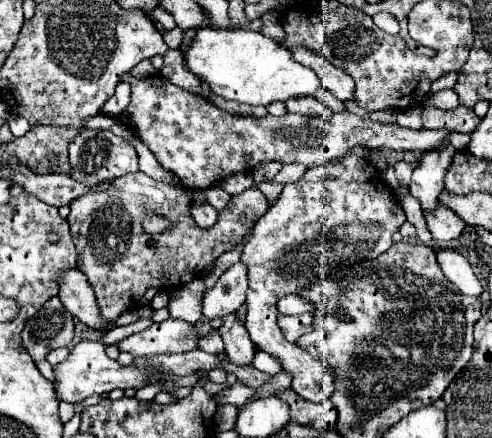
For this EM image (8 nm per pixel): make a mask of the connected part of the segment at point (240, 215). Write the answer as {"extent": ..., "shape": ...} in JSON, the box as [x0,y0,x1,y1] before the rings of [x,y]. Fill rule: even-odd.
{"extent":[68,161,282,321],"shape":[[[270,161],[260,163],[256,167],[256,171],[252,171],[254,185],[248,191],[244,191],[242,195],[234,195],[228,201],[228,205],[220,211],[216,227],[210,227],[210,229],[200,229],[192,221],[192,217],[190,217],[192,193],[190,191],[184,191],[178,185],[168,185],[168,183],[156,181],[144,173],[132,173],[132,175],[118,177],[110,183],[110,187],[106,191],[90,191],[90,193],[82,195],[80,199],[76,199],[70,205],[70,215],[68,215],[70,233],[74,239],[76,251],[78,251],[78,269],[88,277],[90,285],[94,287],[98,309],[100,309],[102,317],[106,321],[116,321],[118,315],[122,315],[130,307],[138,305],[138,301],[150,287],[156,287],[158,291],[168,293],[168,291],[180,289],[182,285],[190,283],[196,277],[202,277],[202,273],[222,253],[238,247],[242,243],[242,239],[246,237],[246,233],[250,231],[250,227],[254,225],[254,221],[266,213],[268,201],[258,191],[258,183],[272,181],[280,169],[282,169],[282,163],[270,163]],[[148,209],[156,211],[156,215],[164,215],[168,221],[172,221],[172,227],[162,233],[146,233],[142,227],[142,219],[144,219],[144,215],[148,215]]]}

